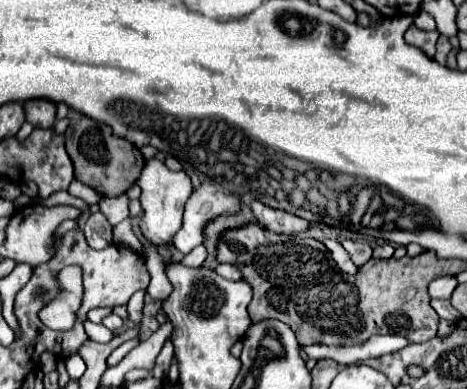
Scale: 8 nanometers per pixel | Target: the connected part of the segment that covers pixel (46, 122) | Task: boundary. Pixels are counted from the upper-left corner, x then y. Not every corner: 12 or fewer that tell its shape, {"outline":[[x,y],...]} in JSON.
{"outline":[[49,100],[23,104],[35,128],[53,128],[57,106]]}

